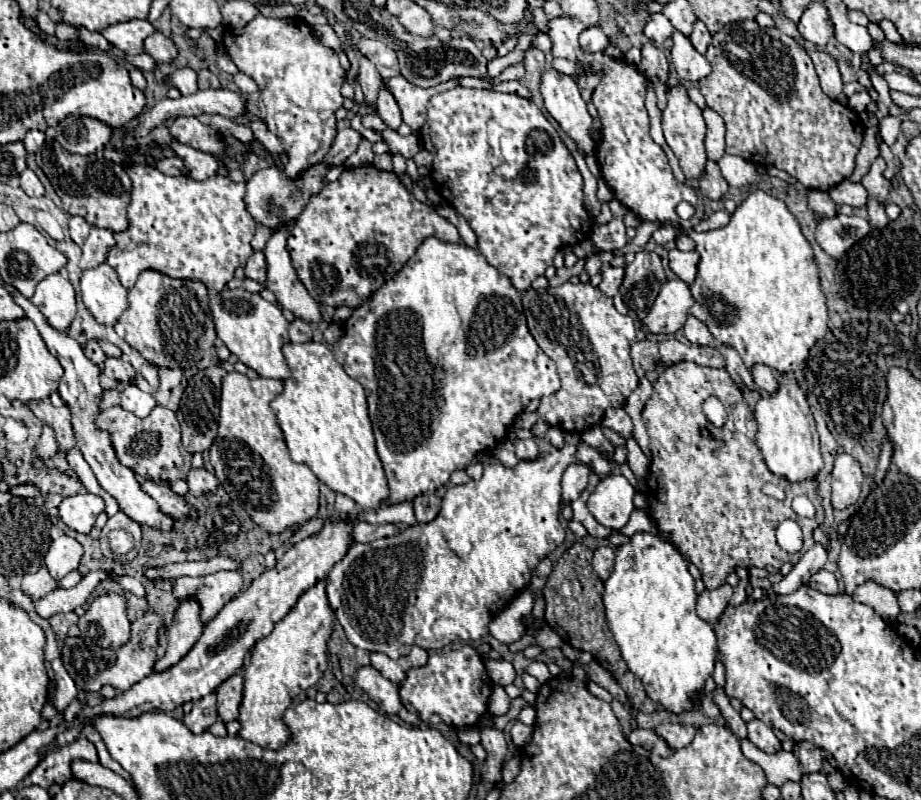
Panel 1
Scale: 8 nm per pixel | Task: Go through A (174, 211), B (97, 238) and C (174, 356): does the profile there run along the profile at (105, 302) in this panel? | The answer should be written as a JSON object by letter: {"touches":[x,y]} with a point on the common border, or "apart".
{"A":{"touches":[117,275]},"B":{"touches":[94,266]},"C":{"touches":[126,308]}}

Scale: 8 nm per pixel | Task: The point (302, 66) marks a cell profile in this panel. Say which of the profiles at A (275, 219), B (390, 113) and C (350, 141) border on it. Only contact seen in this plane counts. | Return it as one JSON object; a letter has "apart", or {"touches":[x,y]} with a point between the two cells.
{"A":{"touches":[301,173]},"B":"apart","C":{"touches":[331,145]}}

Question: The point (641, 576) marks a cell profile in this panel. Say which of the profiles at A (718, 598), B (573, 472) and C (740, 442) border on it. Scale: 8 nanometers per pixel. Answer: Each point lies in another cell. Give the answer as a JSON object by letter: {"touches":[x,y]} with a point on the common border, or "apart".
{"A":{"touches":[698,614]},"B":"apart","C":{"touches":[675,546]}}

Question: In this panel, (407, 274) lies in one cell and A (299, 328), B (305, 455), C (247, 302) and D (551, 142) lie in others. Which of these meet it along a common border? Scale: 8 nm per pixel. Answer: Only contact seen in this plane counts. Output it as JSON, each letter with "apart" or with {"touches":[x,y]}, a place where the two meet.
{"A":"apart","B":{"touches":[369,418]},"C":"apart","D":{"touches":[499,271]}}

